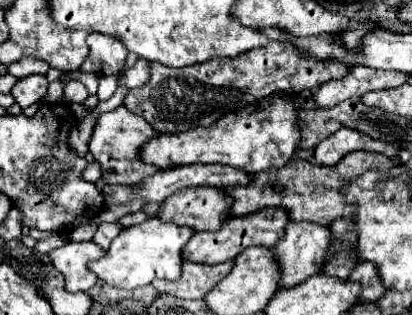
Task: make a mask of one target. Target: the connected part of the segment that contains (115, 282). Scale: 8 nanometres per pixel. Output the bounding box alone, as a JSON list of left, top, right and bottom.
[88,219,194,291]

